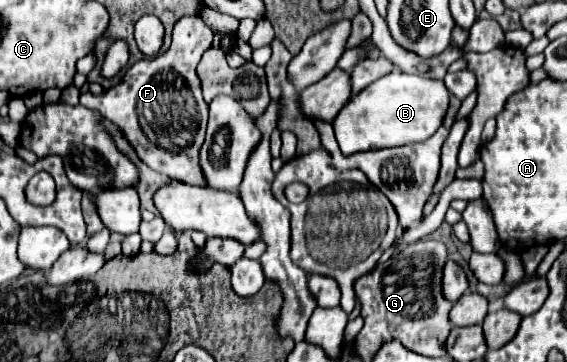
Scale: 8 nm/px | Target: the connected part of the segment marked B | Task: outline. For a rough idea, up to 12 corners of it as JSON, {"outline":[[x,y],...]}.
{"outline":[[400,69],[332,123],[344,155],[426,141],[442,125],[444,81]]}

